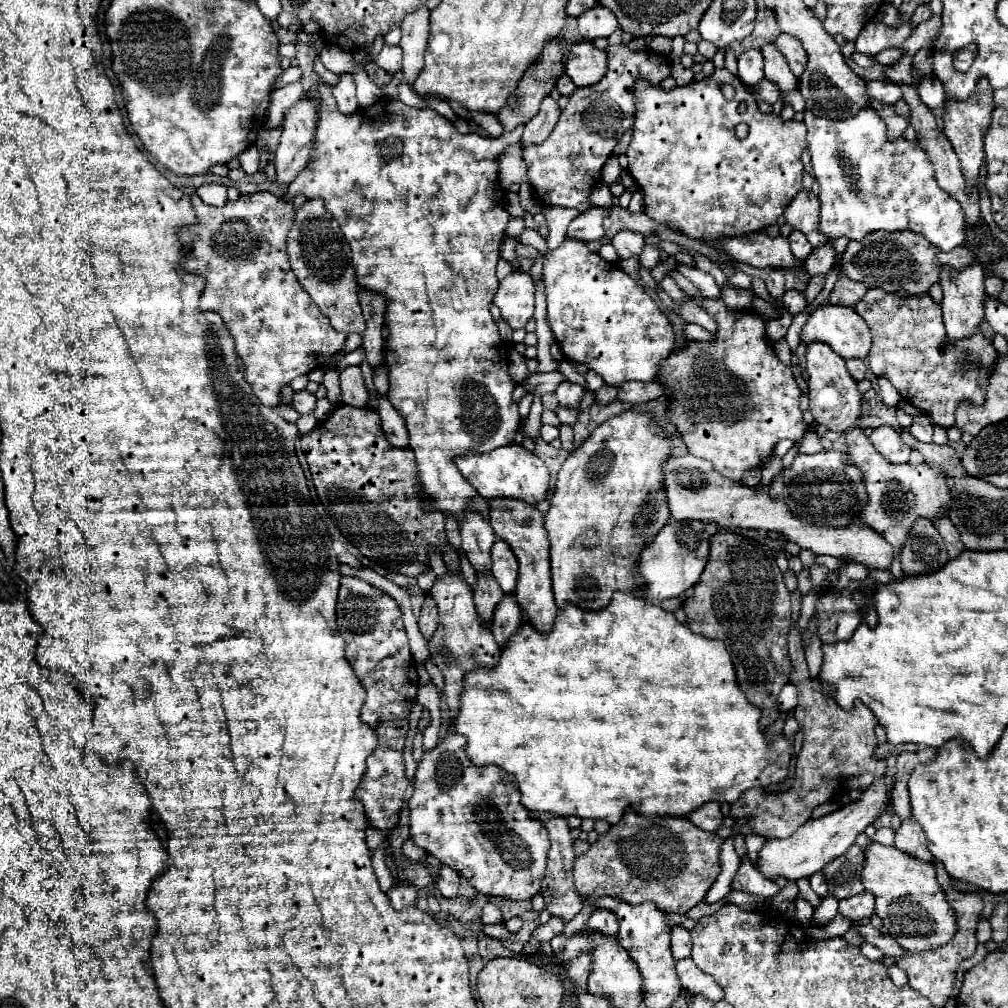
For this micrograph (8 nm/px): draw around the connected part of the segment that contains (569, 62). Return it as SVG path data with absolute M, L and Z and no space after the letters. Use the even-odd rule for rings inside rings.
M590 41L570 45L566 55L566 75L576 87L594 85L608 71L606 51L596 49Z

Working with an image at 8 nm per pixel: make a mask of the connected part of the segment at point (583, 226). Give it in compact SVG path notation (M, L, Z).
M590 207L586 213L580 213L570 225L566 235L568 237L580 237L582 241L598 241L604 237L602 221L608 217L606 207Z

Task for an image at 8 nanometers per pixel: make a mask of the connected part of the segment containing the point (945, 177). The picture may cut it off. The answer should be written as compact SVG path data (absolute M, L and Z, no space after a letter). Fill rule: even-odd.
M900 85L900 89L904 91L904 99L908 101L908 105L910 105L910 109L912 109L910 123L912 123L912 127L916 129L916 137L918 137L920 147L928 153L928 157L930 157L930 161L932 161L932 165L934 165L934 173L936 173L934 177L936 177L938 185L940 185L944 191L948 191L948 193L960 203L960 207L964 209L966 227L968 227L968 229L970 229L970 227L976 227L976 225L980 223L980 219L982 219L982 217L980 217L980 207L978 207L978 193L972 195L972 197L968 197L968 193L966 193L966 183L964 183L964 177L962 177L962 173L960 173L960 161L958 161L958 157L956 157L950 141L948 141L948 139L942 135L942 131L936 127L936 119L934 119L932 111L920 101L918 87Z

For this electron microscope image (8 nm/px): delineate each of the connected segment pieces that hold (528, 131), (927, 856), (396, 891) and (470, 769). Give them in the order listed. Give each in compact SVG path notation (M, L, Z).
M546 97L540 105L538 115L526 123L520 143L522 145L538 145L540 141L544 141L552 133L558 117L560 117L558 103L552 97Z
M912 817L908 821L902 821L900 829L896 831L894 847L898 847L900 851L906 851L908 855L922 859L926 863L932 861L932 853L928 853L928 849L926 849L924 831L920 829L920 825L916 825L916 821Z
M400 881L388 891L388 897L390 897L390 903L394 909L404 909L408 905L414 905L416 903L416 897L418 897L418 891L414 885L402 885Z
M444 733L432 751L426 751L416 769L414 795L410 797L410 837L428 855L436 857L442 865L458 871L478 893L488 897L502 897L508 901L532 899L540 893L540 883L546 871L548 831L540 821L530 819L528 809L520 803L520 793L512 781L504 777L496 765L476 769L464 753L464 737L458 733Z

